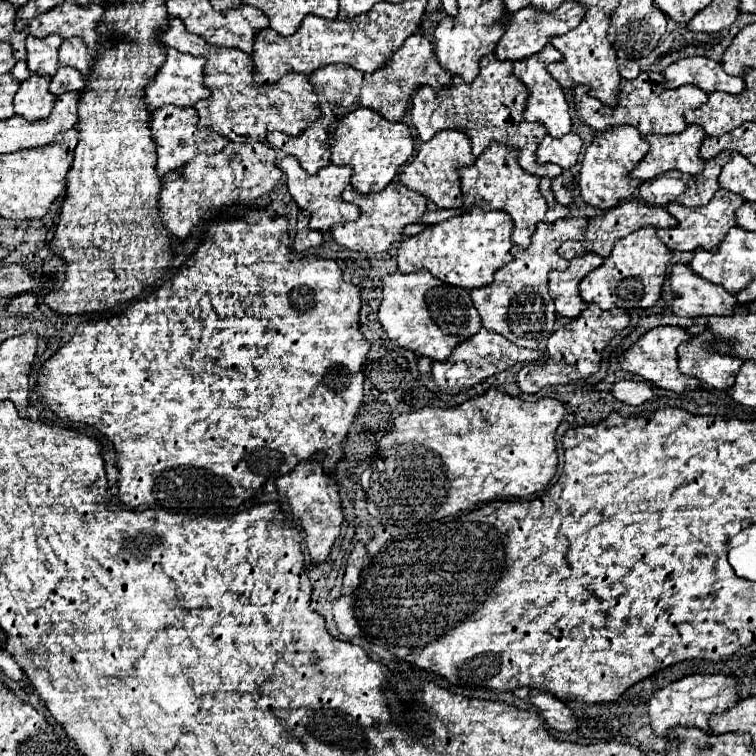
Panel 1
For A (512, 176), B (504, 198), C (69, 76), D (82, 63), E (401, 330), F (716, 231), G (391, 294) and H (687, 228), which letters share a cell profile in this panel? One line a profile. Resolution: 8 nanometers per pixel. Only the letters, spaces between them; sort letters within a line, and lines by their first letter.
A B
C
D
E G
F H

